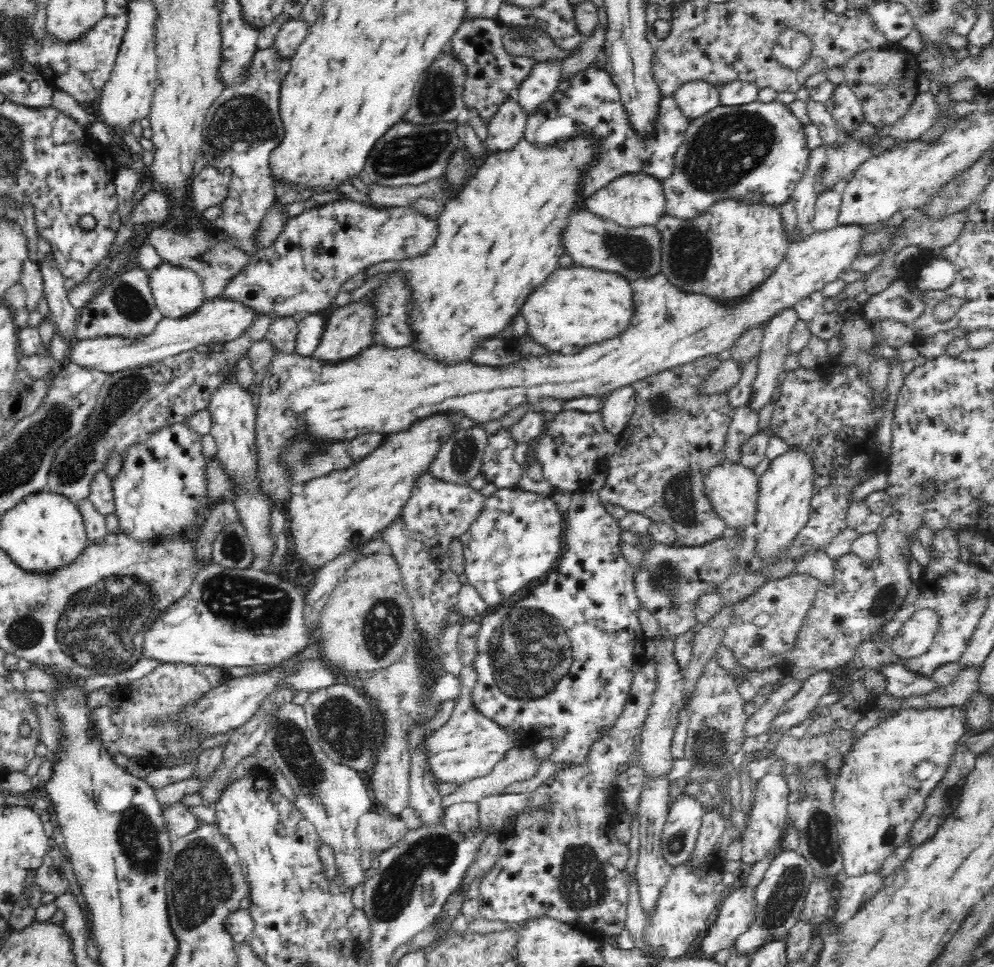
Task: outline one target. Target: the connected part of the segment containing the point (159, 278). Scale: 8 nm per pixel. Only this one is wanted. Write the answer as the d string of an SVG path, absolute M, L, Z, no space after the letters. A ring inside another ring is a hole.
M161 262L149 271L149 282L158 309L165 317L182 319L201 310L208 299L199 277L186 268Z

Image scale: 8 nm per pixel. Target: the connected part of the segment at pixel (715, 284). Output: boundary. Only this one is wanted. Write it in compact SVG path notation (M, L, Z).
M732 199L718 202L701 219L690 222L665 215L656 226L663 237L661 274L682 292L707 296L725 307L747 299L764 284L788 256L792 245L789 225L783 222L777 206L740 204Z

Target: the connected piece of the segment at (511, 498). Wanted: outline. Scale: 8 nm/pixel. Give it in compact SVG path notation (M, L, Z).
M500 488L485 497L478 516L458 539L456 556L465 564L466 578L486 604L502 605L518 590L538 582L561 555L564 515L555 502L542 493Z

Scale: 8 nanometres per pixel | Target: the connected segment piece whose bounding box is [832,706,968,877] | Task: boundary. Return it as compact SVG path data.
M947 707L940 709L901 709L897 710L892 716L882 720L880 724L874 726L874 728L868 729L862 736L858 737L854 741L854 745L851 747L851 750L844 755L842 761L844 764L840 765L836 772L836 780L834 783L834 792L832 797L832 804L835 808L836 815L836 827L838 834L838 844L840 845L840 851L842 851L842 858L844 863L844 871L842 876L855 877L867 872L875 871L880 869L886 859L894 854L894 851L898 846L904 843L907 840L908 835L911 834L912 828L916 823L916 820L920 818L922 812L924 812L924 800L930 796L930 792L934 788L926 788L922 782L921 772L928 770L931 766L944 766L944 774L948 772L950 764L952 763L952 758L954 755L954 748L956 748L956 742L965 737L967 733L968 725L964 707Z

